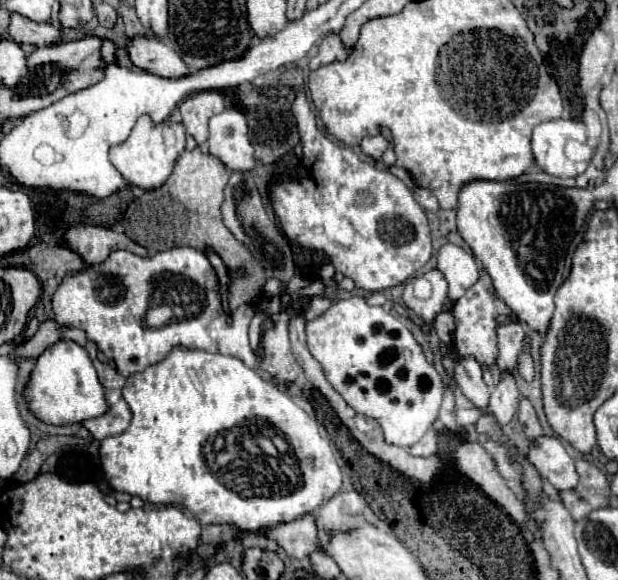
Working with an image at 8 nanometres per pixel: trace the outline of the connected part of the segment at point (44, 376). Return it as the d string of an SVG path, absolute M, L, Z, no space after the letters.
M57 341L51 349L45 349L37 357L35 369L31 371L23 393L27 397L29 411L47 425L83 423L87 419L101 417L109 409L105 387L99 381L93 361L85 347L75 341Z

